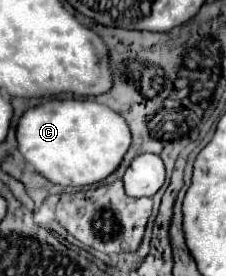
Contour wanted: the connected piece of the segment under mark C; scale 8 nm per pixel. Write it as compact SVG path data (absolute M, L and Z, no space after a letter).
M52 99L28 109L18 123L18 151L40 175L62 187L96 185L108 179L130 149L126 121L106 105L82 99Z

